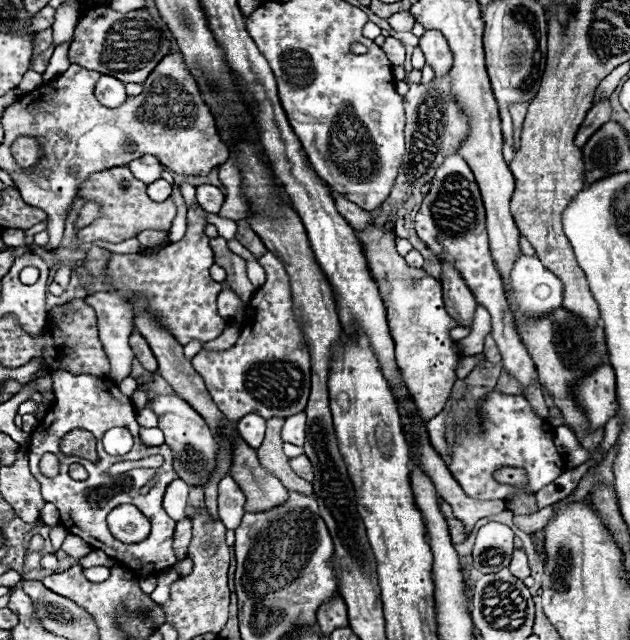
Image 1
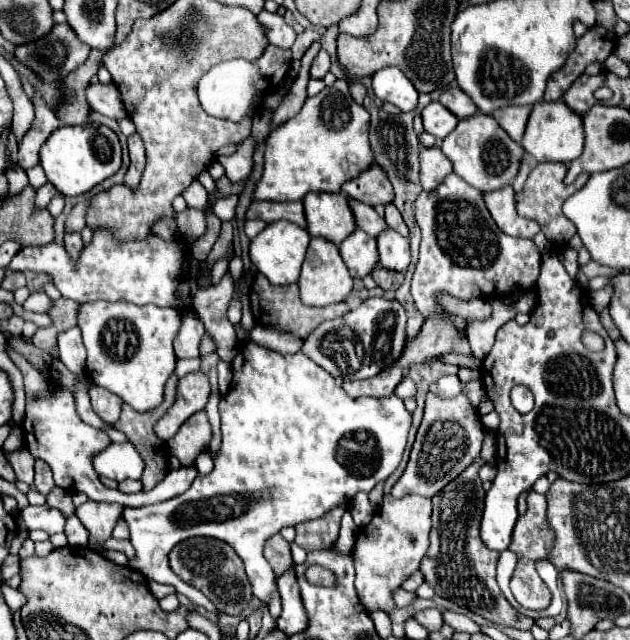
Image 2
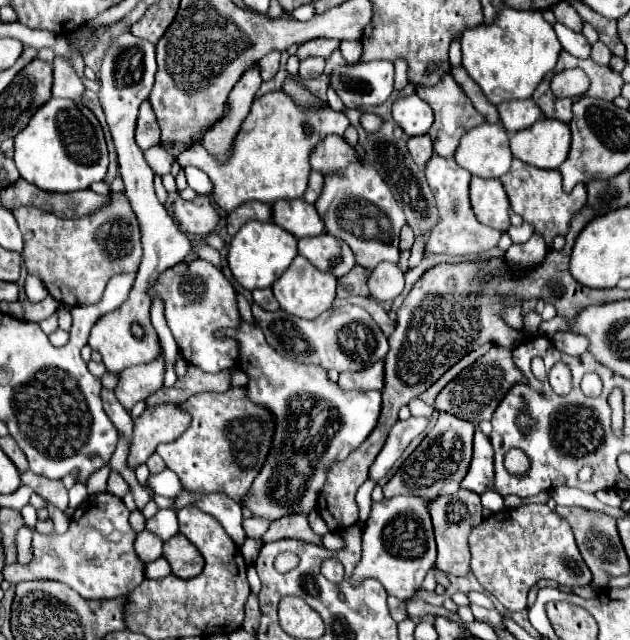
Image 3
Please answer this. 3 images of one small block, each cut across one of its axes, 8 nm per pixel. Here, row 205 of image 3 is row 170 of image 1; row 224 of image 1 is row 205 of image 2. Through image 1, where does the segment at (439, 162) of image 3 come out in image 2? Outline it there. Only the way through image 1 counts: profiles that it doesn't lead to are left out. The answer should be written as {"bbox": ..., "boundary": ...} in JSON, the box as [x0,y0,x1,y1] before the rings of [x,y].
{"bbox":[412,174,540,332],"boundary":[[[450,174],[438,190],[422,192],[418,196],[416,222],[422,230],[422,244],[412,282],[412,296],[424,318],[440,314],[464,332],[466,320],[444,310],[436,300],[438,294],[450,294],[464,302],[472,298],[502,300],[502,296],[508,296],[510,292],[526,292],[538,282],[540,250],[536,244],[528,238],[504,234],[486,210],[482,192],[468,186],[456,174]]]}

